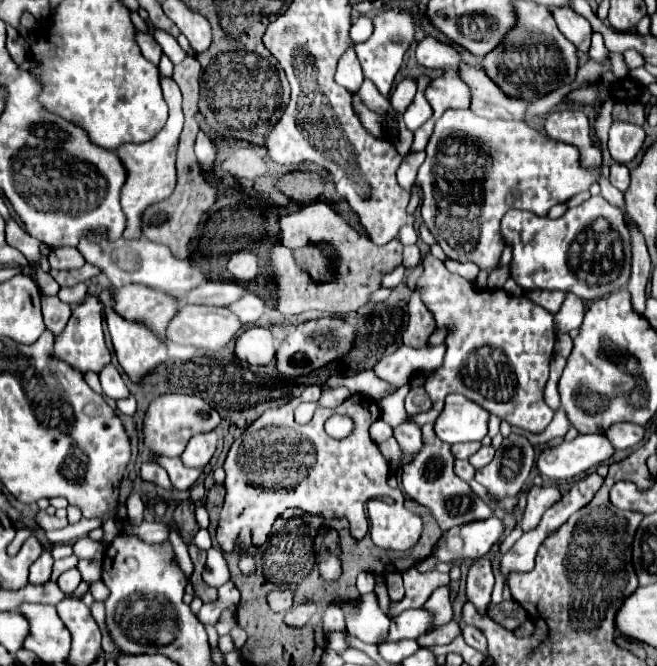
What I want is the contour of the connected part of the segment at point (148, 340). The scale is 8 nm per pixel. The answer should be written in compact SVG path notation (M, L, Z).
M103 292L101 300L107 306L107 326L109 326L109 334L111 334L113 352L115 352L121 368L125 370L125 374L131 378L131 382L141 384L151 370L155 370L157 366L167 362L167 346L151 330L145 330L145 326L137 326L135 322L125 322L119 314L115 314L111 308L113 300L111 300L109 292Z

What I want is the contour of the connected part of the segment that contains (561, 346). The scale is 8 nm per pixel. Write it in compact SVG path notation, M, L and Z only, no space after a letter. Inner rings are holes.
M559 332L559 334L557 334L557 342L555 342L555 354L561 354L561 356L567 358L567 356L571 354L571 348L573 348L571 336Z

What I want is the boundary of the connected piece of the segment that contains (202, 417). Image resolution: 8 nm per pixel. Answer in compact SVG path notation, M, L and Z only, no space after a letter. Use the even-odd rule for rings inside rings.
M163 394L149 404L149 410L145 416L145 448L151 454L179 456L193 434L215 430L219 426L219 420L221 418L211 418L211 406L203 402L199 396Z

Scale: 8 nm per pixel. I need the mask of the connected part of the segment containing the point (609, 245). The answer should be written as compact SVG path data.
M593 196L577 208L569 208L565 216L551 220L523 210L509 210L501 222L501 232L507 244L513 246L511 274L523 290L565 290L579 298L603 298L627 286L631 278L631 236L623 222L621 210L609 206L603 196Z

